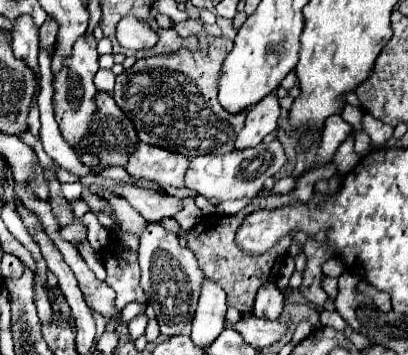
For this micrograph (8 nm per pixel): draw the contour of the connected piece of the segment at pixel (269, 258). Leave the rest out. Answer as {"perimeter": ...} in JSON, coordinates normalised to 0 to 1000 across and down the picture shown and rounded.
{"perimeter":[[[623,558],[623,569],[613,580],[603,580],[593,597],[583,597],[574,608],[539,603],[534,620],[529,614],[500,614],[471,648],[461,648],[461,654],[441,648],[441,665],[461,659],[461,699],[480,715],[485,749],[495,755],[500,777],[510,789],[525,789],[529,800],[539,800],[549,811],[554,834],[559,834],[559,856],[578,862],[598,890],[613,885],[632,811],[642,800],[652,800],[652,789],[662,794],[662,789],[676,783],[676,777],[667,777],[667,766],[676,761],[676,744],[696,727],[696,715],[701,715],[701,704],[716,682],[716,665],[721,665],[721,654],[711,654],[711,665],[696,665],[667,704],[657,704],[647,715],[608,715],[608,710],[588,704],[578,693],[578,676],[574,676],[578,654],[583,654],[588,631],[598,625],[598,614],[632,586],[652,586],[652,563]]]}

